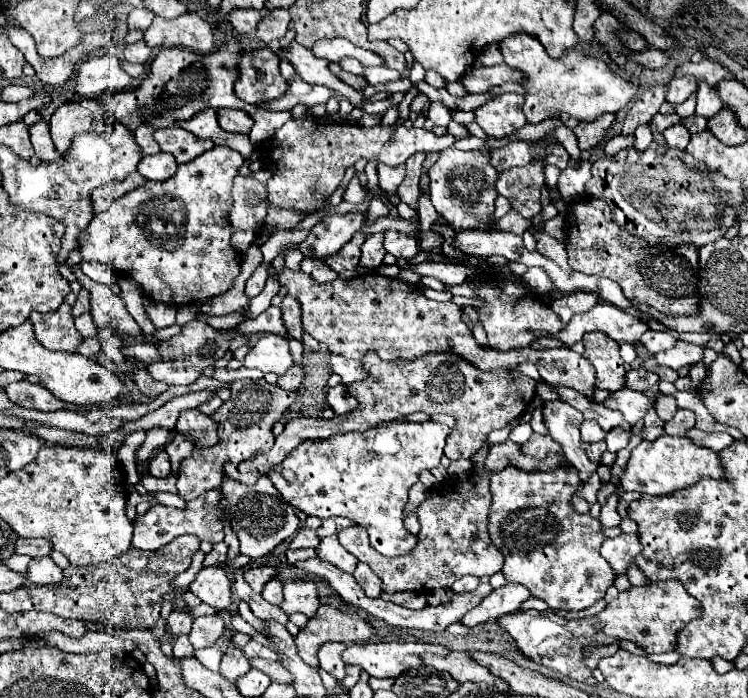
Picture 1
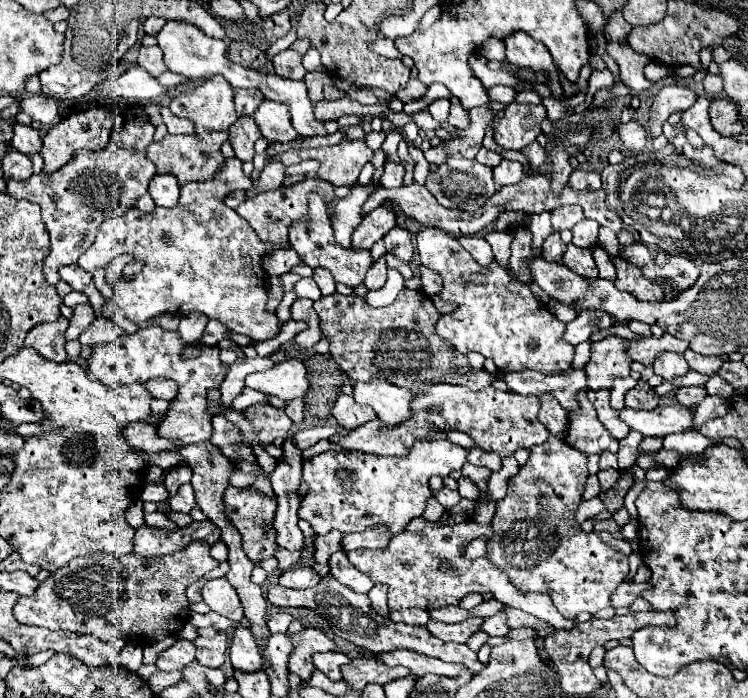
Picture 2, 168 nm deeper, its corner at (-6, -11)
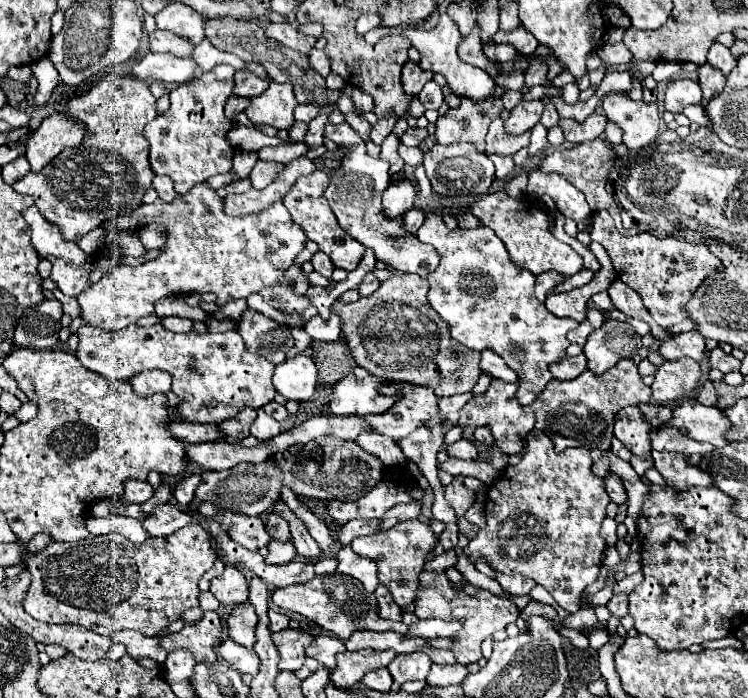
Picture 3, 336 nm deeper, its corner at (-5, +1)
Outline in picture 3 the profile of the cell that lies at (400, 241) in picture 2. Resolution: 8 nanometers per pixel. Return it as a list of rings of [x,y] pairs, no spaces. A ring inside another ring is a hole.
[[[414,206],[412,210],[408,210],[408,212],[404,214],[406,230],[408,230],[408,232],[416,232],[416,230],[422,226],[424,218],[426,218],[426,210],[424,210],[422,206]]]

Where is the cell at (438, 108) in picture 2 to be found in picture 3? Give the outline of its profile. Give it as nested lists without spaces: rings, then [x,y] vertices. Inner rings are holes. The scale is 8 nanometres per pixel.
[[[430,80],[430,82],[422,88],[422,92],[418,94],[418,98],[420,98],[420,102],[424,104],[424,108],[430,108],[430,110],[438,110],[438,108],[442,106],[442,102],[444,102],[444,98],[442,98],[442,88],[440,88],[434,80]]]

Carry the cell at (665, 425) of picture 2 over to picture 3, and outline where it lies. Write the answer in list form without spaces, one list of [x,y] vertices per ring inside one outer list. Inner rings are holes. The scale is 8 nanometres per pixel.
[[[684,400],[674,408],[674,420],[670,420],[670,426],[686,430],[692,440],[722,448],[728,444],[724,434],[732,428],[732,422],[718,408],[702,406],[698,400]]]

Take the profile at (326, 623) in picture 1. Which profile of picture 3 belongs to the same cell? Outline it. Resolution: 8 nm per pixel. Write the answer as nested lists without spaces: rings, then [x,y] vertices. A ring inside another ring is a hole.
[[[282,630],[278,634],[272,634],[272,640],[276,644],[276,650],[280,654],[280,662],[278,668],[280,670],[298,670],[302,668],[306,654],[304,650],[310,646],[310,642],[314,640],[308,632],[304,630]]]

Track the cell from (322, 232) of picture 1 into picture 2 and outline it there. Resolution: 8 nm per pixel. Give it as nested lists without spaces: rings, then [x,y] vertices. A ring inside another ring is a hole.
[[[379,206],[371,210],[353,232],[351,250],[369,250],[377,240],[381,240],[393,226],[397,226],[395,210]]]

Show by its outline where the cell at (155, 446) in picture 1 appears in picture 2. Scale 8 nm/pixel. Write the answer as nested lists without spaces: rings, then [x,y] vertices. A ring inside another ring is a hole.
[[[143,328],[131,336],[119,336],[111,344],[93,346],[93,356],[89,358],[89,376],[93,380],[105,382],[109,386],[139,382],[145,384],[153,376],[165,376],[179,382],[179,396],[171,404],[165,422],[157,428],[157,436],[169,442],[197,444],[211,438],[211,414],[207,414],[207,390],[219,388],[227,368],[219,360],[217,346],[203,346],[203,354],[193,360],[183,360],[179,352],[185,344],[179,340],[177,332],[167,332],[163,328]]]

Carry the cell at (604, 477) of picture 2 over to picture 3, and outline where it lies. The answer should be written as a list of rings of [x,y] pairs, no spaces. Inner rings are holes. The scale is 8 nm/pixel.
[[[610,474],[610,476],[606,478],[606,492],[608,492],[608,496],[612,498],[612,502],[616,502],[618,506],[622,506],[622,504],[628,502],[624,484],[622,484],[622,480],[620,480],[616,474]]]

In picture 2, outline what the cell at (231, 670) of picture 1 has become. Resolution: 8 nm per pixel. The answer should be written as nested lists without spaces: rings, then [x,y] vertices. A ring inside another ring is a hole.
[[[237,628],[231,642],[231,664],[243,672],[257,672],[263,666],[263,658],[259,656],[259,648],[255,644],[253,634],[247,628]]]

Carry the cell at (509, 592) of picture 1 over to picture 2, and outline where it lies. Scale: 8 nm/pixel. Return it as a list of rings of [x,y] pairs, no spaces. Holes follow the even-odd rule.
[[[471,616],[471,618],[463,620],[463,622],[457,622],[457,624],[445,624],[445,622],[435,622],[435,620],[431,620],[431,622],[427,624],[427,630],[429,630],[433,636],[441,638],[441,640],[447,640],[447,642],[451,640],[451,642],[463,644],[463,642],[467,642],[477,630],[481,630],[483,620],[485,620],[485,618],[475,618],[475,616]]]

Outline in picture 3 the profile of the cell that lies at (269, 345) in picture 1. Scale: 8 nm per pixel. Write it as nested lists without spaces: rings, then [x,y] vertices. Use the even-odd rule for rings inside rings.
[[[296,354],[292,360],[276,366],[272,380],[286,400],[306,402],[316,394],[316,374],[314,362],[306,354]]]

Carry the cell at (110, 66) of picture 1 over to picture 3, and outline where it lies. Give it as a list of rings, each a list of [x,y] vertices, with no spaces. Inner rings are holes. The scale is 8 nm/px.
[[[146,54],[134,68],[132,76],[140,80],[160,80],[166,86],[180,86],[200,74],[198,64],[188,58],[176,58],[174,54]]]

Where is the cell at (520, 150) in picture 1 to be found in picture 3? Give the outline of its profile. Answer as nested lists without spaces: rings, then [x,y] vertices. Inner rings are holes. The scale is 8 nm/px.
[[[492,154],[492,156],[488,156],[492,162],[494,162],[494,166],[496,166],[496,178],[508,178],[510,174],[512,174],[512,170],[514,170],[514,162],[512,162],[512,158],[510,156],[496,156],[496,154]]]

